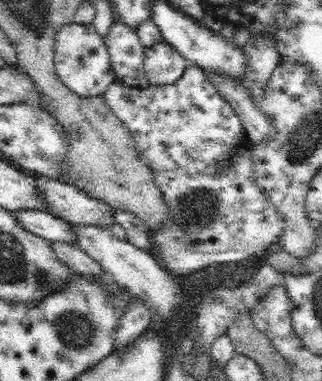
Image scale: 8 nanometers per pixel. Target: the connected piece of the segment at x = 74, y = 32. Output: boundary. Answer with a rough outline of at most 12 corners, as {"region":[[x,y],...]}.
{"region":[[90,24],[55,35],[54,65],[64,85],[98,96],[115,82],[110,54]]}

